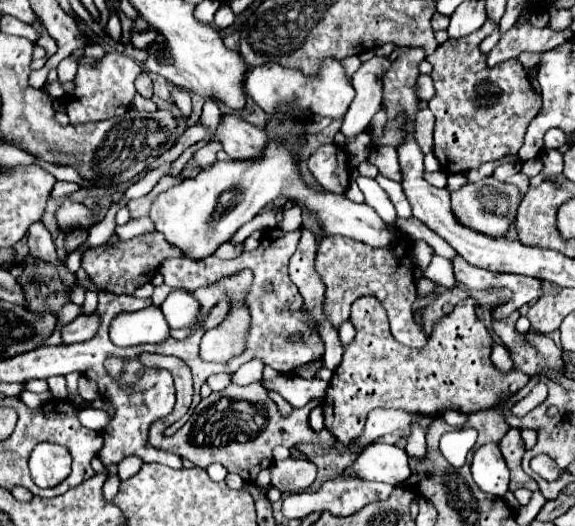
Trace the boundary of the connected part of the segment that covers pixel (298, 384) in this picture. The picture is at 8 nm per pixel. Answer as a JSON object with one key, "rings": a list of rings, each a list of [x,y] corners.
{"rings":[[[279,374],[273,380],[261,380],[261,384],[267,390],[281,394],[293,408],[301,408],[313,398],[324,398],[329,387],[329,383],[319,378],[305,380],[305,378],[291,376],[291,374]]]}

